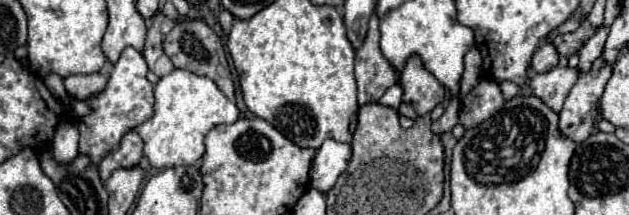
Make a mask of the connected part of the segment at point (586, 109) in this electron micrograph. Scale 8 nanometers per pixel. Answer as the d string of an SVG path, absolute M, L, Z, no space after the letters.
M593 62L591 72L581 76L571 88L563 110L559 112L559 130L573 142L583 142L597 132L599 98L611 76L611 68L613 66L601 68L601 64Z

